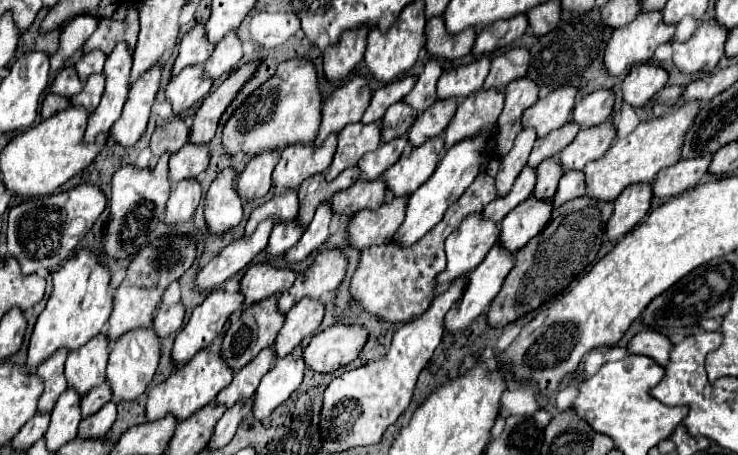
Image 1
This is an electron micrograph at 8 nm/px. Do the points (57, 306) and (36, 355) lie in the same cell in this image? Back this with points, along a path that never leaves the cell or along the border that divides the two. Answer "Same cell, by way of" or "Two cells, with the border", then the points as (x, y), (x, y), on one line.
Same cell, by way of (57, 334), (43, 340)

